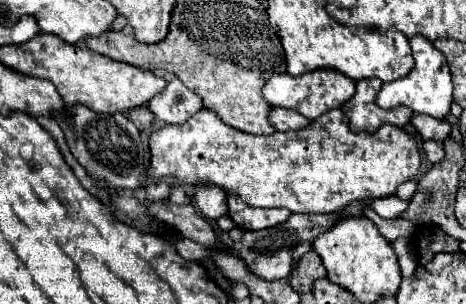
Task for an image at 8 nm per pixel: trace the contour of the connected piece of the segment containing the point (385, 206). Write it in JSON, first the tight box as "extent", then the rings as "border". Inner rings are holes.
{"extent":[368,196,410,218],"border":[[[390,196],[390,198],[378,198],[378,200],[370,200],[368,206],[382,218],[398,218],[410,204],[408,200],[402,200],[398,196]]]}

